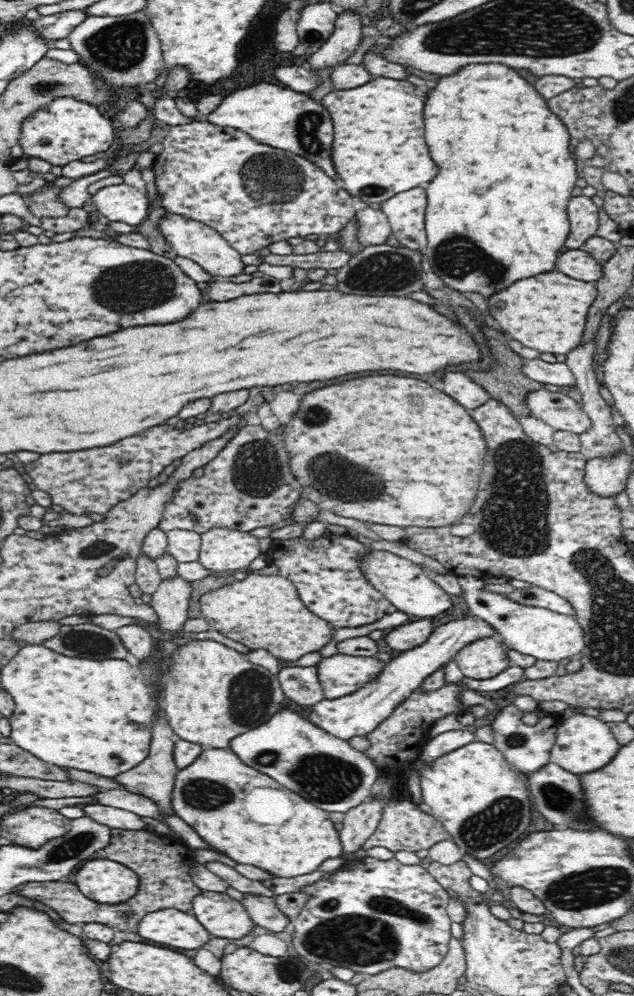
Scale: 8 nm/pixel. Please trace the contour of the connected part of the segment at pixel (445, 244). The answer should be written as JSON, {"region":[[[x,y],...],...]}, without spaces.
{"region":[[[498,64],[466,66],[454,76],[440,78],[438,86],[428,94],[428,102],[426,102],[426,110],[424,110],[426,142],[428,142],[434,162],[440,166],[440,174],[430,184],[426,184],[424,230],[427,244],[420,250],[420,253],[426,258],[426,262],[430,262],[431,270],[444,280],[446,287],[458,292],[478,292],[484,298],[490,298],[492,294],[508,288],[516,280],[554,270],[559,257],[558,251],[564,246],[570,232],[567,206],[571,199],[570,192],[576,186],[578,172],[573,154],[570,153],[568,129],[558,119],[558,116],[550,112],[546,102],[534,90],[534,86],[530,86],[524,78],[520,78],[520,74],[516,70],[510,70],[510,68],[498,66]]]}

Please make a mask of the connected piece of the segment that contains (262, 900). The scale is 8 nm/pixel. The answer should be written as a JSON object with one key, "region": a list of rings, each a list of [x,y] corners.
{"region":[[[248,893],[244,895],[242,903],[253,922],[268,930],[270,934],[284,932],[284,928],[291,922],[291,919],[277,907],[275,899]]]}

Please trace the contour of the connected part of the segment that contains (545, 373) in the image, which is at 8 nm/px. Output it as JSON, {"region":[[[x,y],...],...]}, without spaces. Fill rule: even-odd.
{"region":[[[525,360],[523,374],[529,379],[544,385],[554,385],[557,387],[571,388],[575,387],[576,380],[574,373],[568,368],[568,365],[562,362],[556,364],[547,364],[542,360]]]}

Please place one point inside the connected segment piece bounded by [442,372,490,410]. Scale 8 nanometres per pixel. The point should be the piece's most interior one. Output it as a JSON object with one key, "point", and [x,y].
{"point":[461,388]}

